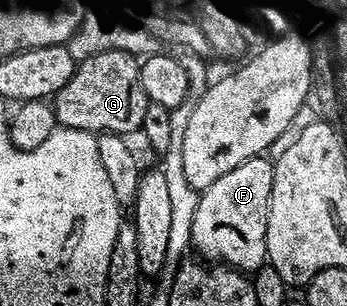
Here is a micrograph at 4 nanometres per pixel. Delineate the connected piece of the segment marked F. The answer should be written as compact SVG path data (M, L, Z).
M265 155L253 156L228 170L228 174L220 174L212 186L201 189L198 205L194 208L196 218L192 218L190 239L193 251L199 257L228 264L247 274L257 272L267 263L266 223L273 173L273 163Z

